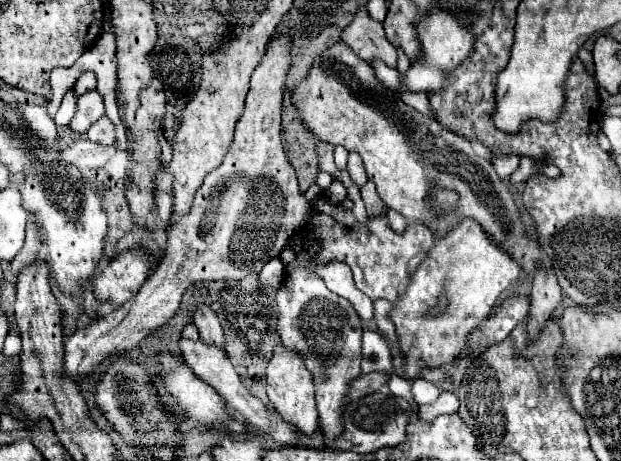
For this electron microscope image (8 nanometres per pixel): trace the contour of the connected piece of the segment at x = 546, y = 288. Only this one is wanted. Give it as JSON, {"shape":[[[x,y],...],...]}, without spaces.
{"shape":[[[544,266],[534,274],[534,288],[532,288],[530,300],[532,300],[532,306],[528,312],[528,330],[530,330],[530,336],[534,338],[534,334],[538,334],[544,322],[554,316],[556,308],[562,302],[562,290],[552,268]]]}

